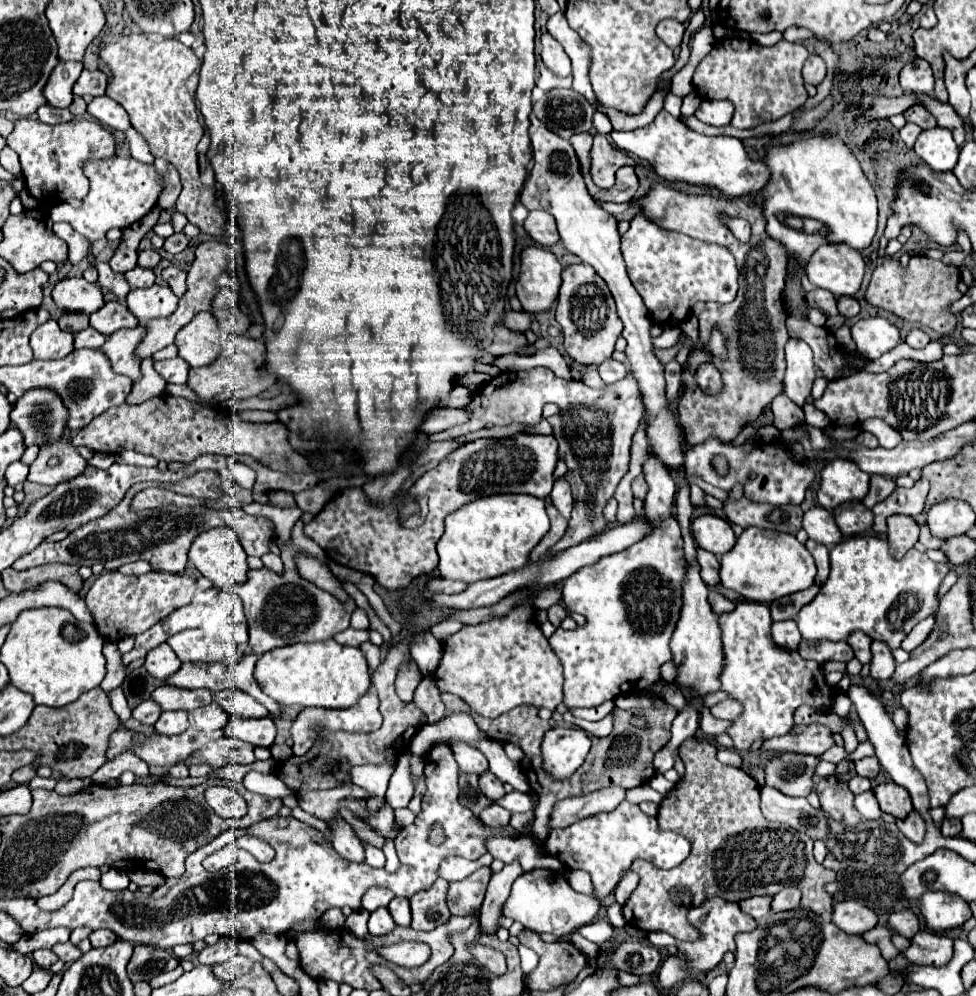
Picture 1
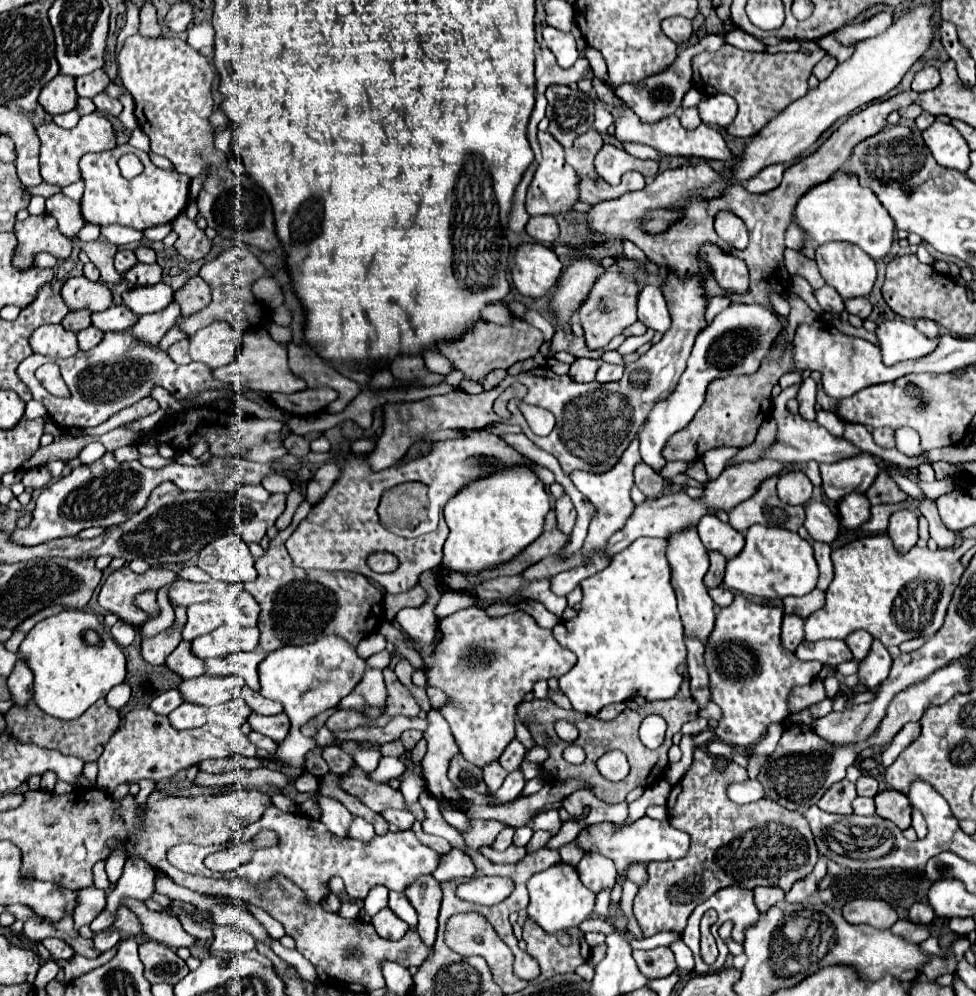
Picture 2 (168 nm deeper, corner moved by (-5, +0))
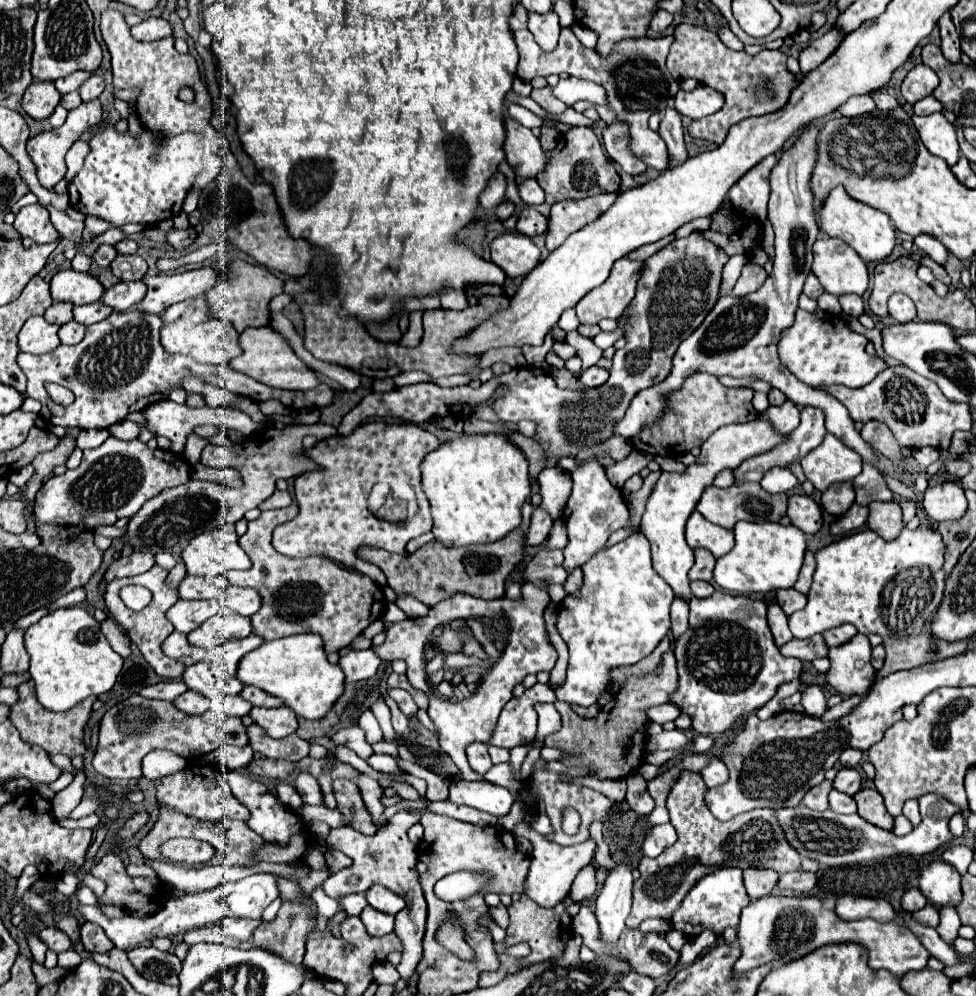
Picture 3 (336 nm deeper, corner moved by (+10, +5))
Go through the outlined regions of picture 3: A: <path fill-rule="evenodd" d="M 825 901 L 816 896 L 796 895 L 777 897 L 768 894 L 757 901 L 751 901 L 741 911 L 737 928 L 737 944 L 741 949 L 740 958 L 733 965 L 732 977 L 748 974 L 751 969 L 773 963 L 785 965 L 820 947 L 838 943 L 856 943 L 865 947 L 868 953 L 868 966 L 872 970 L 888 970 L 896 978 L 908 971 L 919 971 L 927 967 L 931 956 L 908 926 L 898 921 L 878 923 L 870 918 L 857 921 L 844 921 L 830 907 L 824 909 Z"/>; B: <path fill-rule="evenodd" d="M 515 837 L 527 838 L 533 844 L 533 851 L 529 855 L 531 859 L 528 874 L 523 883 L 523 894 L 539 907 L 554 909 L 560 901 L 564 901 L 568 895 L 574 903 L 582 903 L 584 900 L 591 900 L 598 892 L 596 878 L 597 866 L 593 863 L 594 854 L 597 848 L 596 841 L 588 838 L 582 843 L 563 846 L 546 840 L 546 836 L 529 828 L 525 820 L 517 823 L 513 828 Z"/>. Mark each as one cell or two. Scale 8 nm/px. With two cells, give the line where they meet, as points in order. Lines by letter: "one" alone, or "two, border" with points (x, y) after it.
A: one
B: two, border (592, 862), (588, 862), (579, 869), (571, 883), (569, 894)

